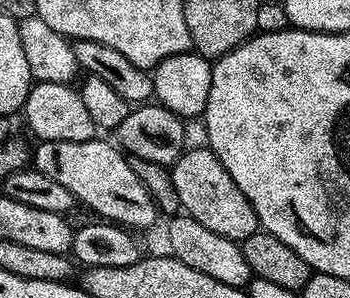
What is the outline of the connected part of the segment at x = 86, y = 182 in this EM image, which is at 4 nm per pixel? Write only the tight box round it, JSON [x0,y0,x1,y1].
[31,137,159,229]

